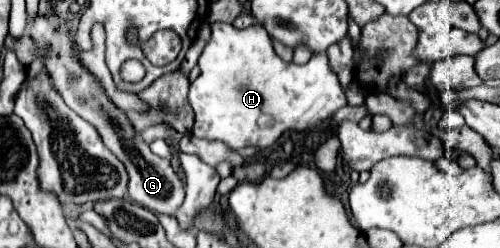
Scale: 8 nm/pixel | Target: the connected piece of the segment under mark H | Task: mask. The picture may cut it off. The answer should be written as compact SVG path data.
M213 23L211 31L211 41L205 45L199 57L201 75L189 87L189 103L195 111L193 127L199 127L199 137L209 141L223 141L231 149L265 149L273 145L285 131L303 131L307 127L315 127L327 121L329 115L339 107L347 105L347 95L337 75L331 71L325 53L313 55L307 65L287 65L275 53L271 37L259 23L253 23L245 29L235 29L233 25L225 23Z

